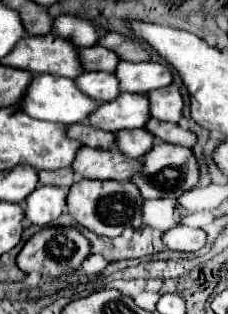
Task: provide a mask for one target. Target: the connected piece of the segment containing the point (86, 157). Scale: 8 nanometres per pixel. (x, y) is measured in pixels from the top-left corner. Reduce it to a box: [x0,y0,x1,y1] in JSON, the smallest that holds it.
[73,147,143,181]

